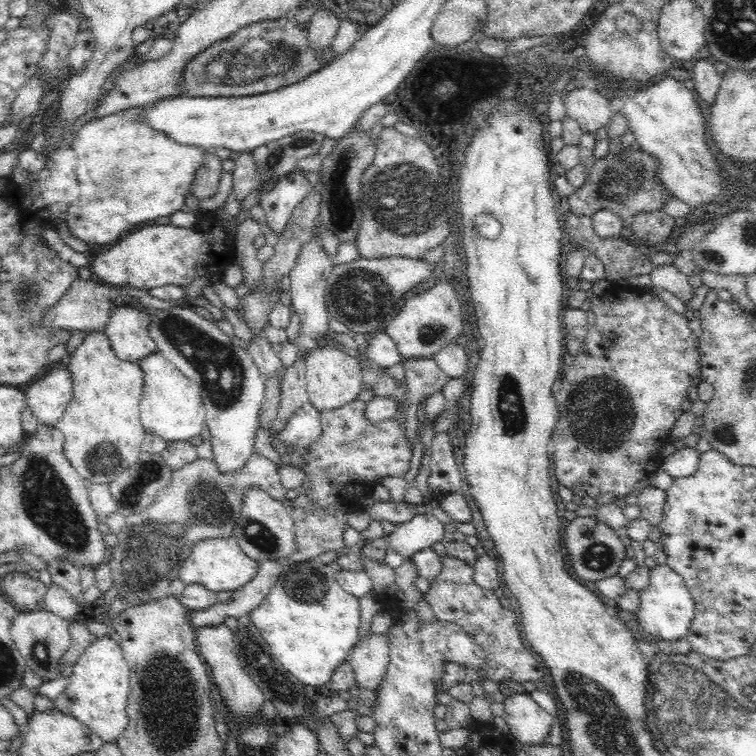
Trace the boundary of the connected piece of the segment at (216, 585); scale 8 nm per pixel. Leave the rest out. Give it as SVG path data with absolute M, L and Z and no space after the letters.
M234 537L202 539L195 544L188 558L183 562L179 577L186 585L200 583L214 593L220 591L234 593L256 576L258 567L257 560L250 558Z

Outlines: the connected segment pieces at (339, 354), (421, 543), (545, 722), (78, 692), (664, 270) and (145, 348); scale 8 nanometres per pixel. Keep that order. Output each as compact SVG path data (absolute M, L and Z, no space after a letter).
M336 348L316 349L305 358L307 400L319 411L342 408L348 401L356 400L362 390L361 366L356 359Z
M429 512L414 515L411 520L398 524L390 533L384 534L385 544L404 559L416 551L430 547L443 538L444 525L440 524Z
M512 693L503 700L504 713L509 737L516 745L538 746L556 722L534 699L532 695Z
M109 635L97 638L85 648L60 696L51 700L54 709L76 718L80 723L95 732L106 743L114 743L129 723L125 706L130 692L129 664L123 657L120 644Z
M673 264L653 267L650 276L651 283L654 286L674 294L684 303L690 302L696 296L696 288L692 287L692 284L688 281L689 276L684 275Z
M120 306L112 310L103 331L120 360L138 363L157 351L155 341L147 331L150 320L150 311L145 308Z

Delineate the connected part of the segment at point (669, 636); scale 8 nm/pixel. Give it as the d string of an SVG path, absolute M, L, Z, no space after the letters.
M656 565L649 576L648 586L639 592L640 604L635 615L644 632L656 636L660 644L668 646L671 640L687 636L695 613L695 604L684 580L668 565Z

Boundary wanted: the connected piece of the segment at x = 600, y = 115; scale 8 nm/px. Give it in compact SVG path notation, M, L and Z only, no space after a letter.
M592 87L562 93L566 116L578 122L584 133L596 132L602 126L609 124L613 115L608 98L595 92Z

